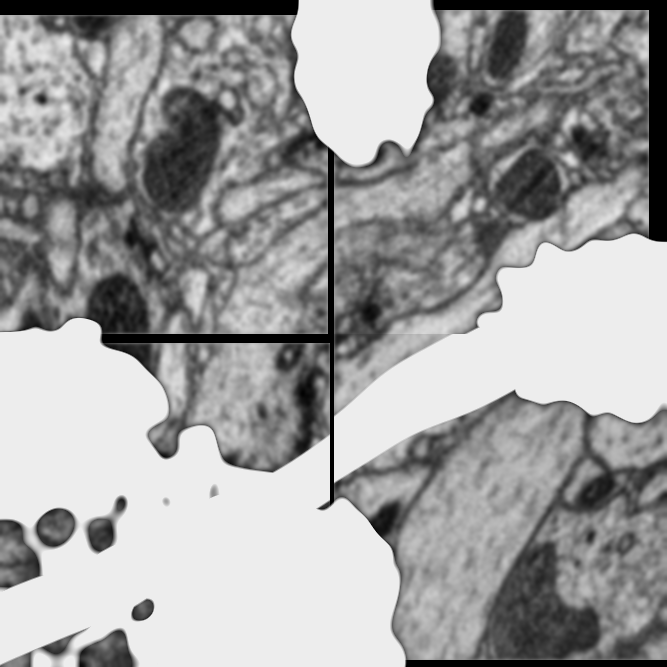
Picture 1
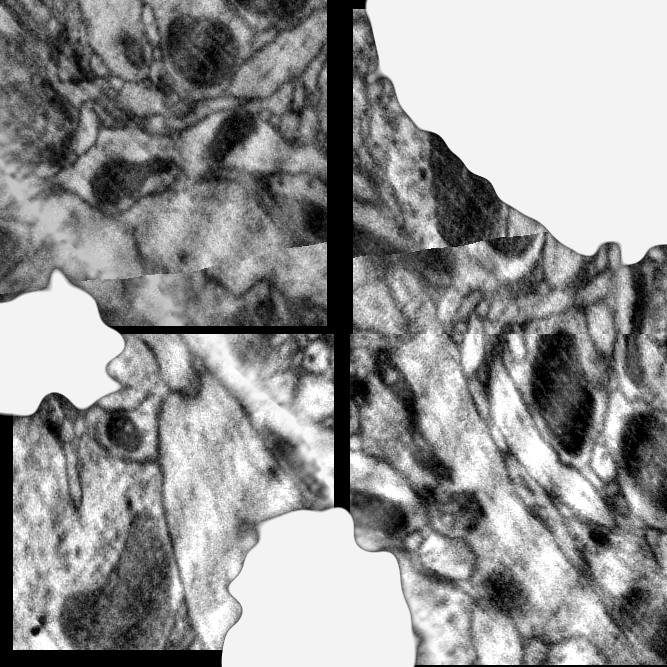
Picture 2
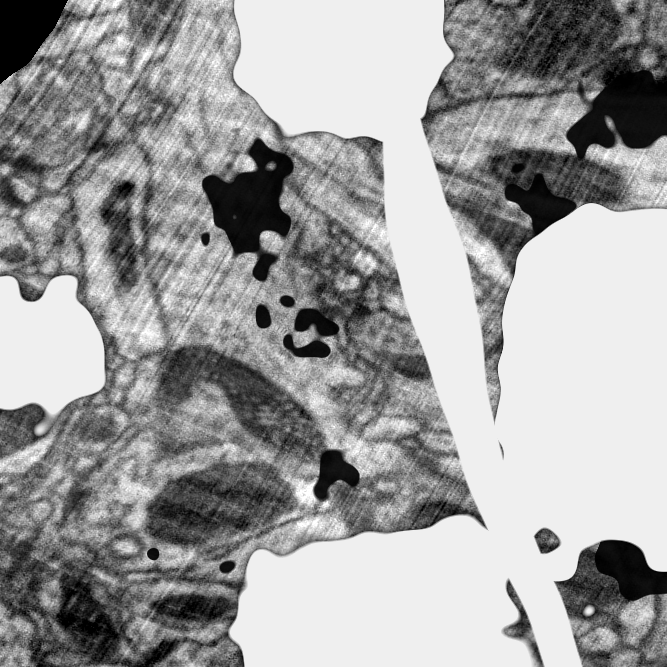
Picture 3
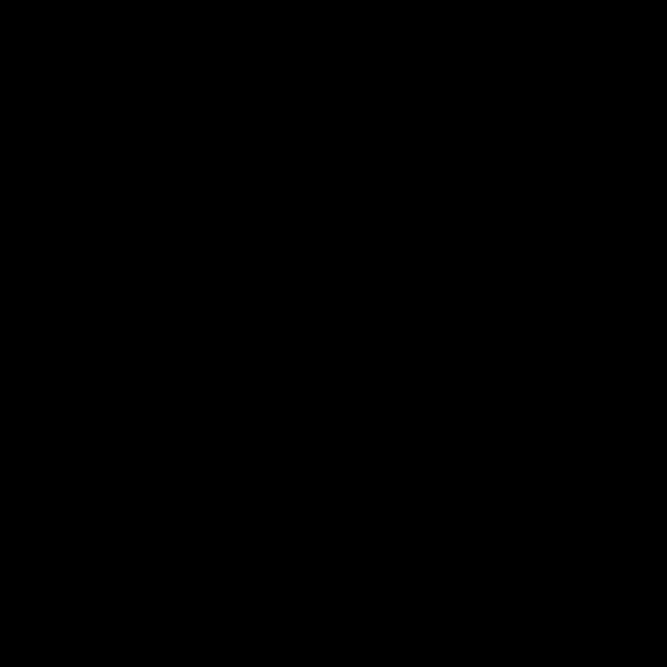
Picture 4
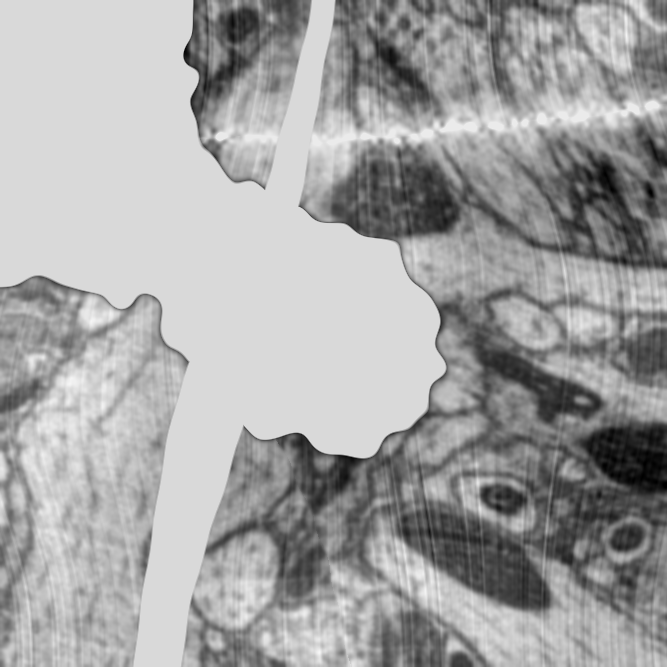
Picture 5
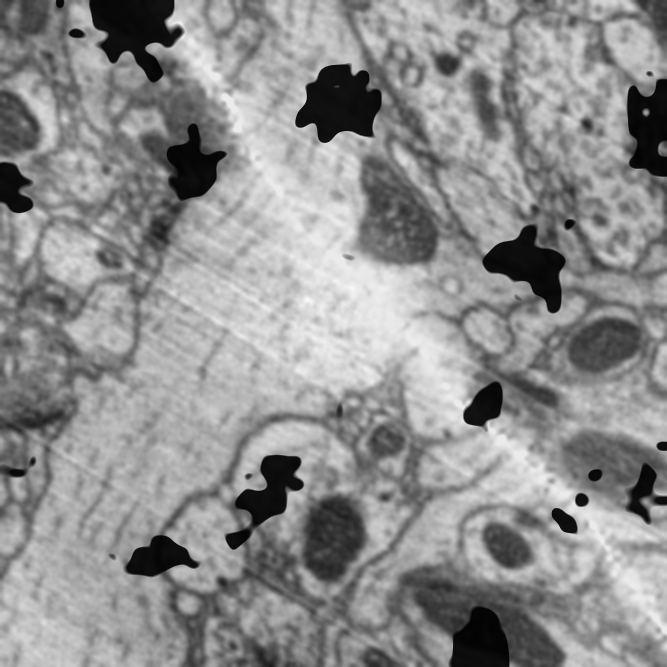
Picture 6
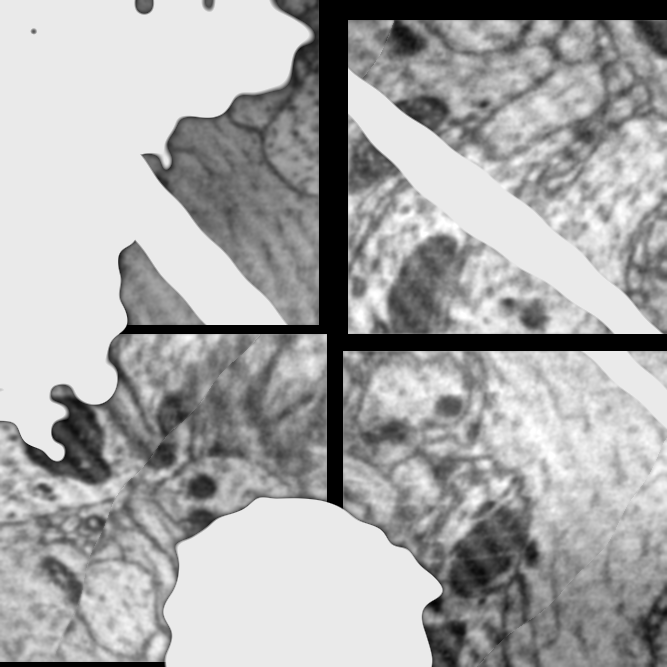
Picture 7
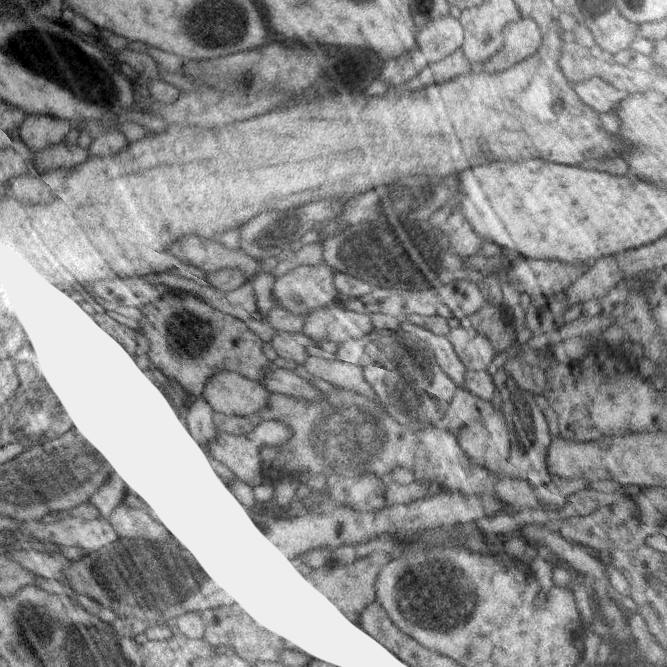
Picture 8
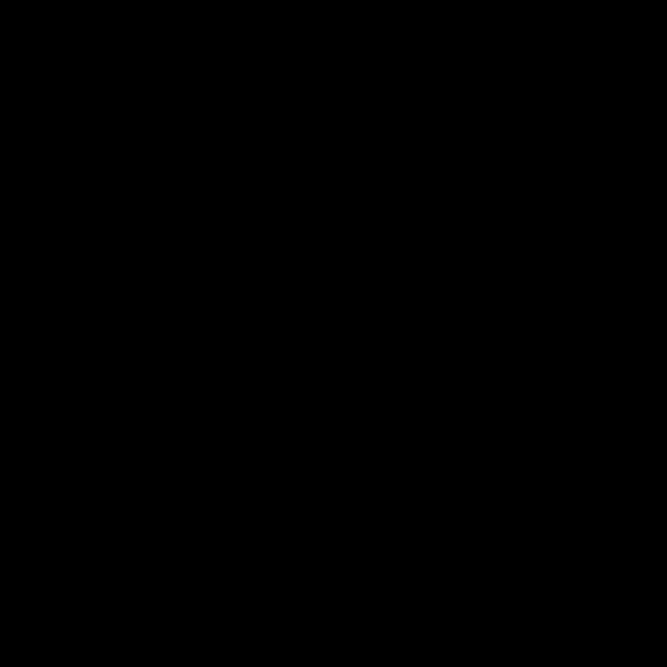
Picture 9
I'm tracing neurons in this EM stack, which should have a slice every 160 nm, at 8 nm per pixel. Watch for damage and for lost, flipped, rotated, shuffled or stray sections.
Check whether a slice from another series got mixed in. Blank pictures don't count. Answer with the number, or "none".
8

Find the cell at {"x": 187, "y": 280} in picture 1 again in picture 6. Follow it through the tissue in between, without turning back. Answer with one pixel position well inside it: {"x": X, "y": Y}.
{"x": 485, "y": 327}

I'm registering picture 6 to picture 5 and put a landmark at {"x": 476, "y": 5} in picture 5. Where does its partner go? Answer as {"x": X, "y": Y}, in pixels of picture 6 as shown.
{"x": 493, "y": 41}

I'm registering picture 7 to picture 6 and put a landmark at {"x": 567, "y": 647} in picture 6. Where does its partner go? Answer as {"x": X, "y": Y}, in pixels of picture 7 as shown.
{"x": 265, "y": 409}

